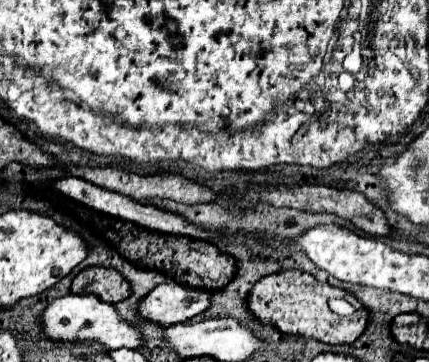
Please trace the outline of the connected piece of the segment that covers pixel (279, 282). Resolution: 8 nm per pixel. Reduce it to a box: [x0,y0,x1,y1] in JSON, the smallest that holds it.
[248,270,370,346]

